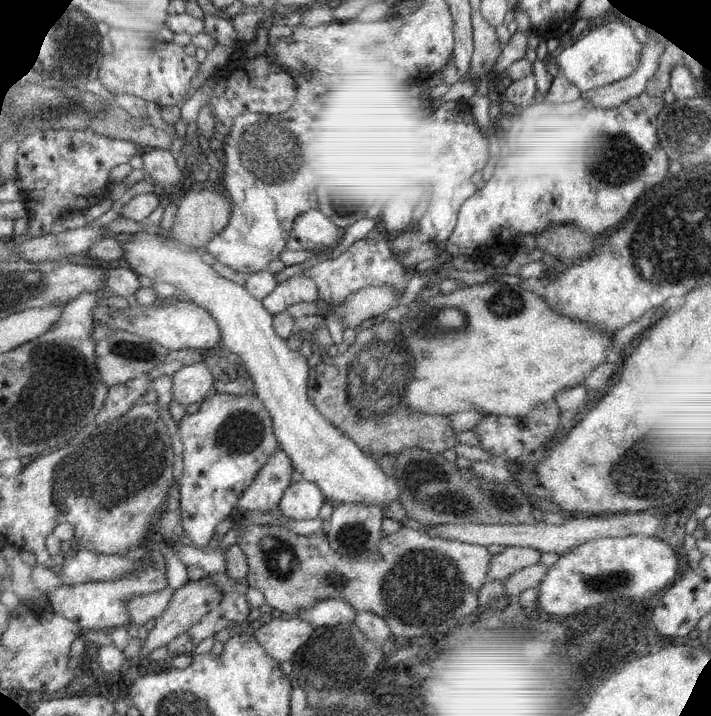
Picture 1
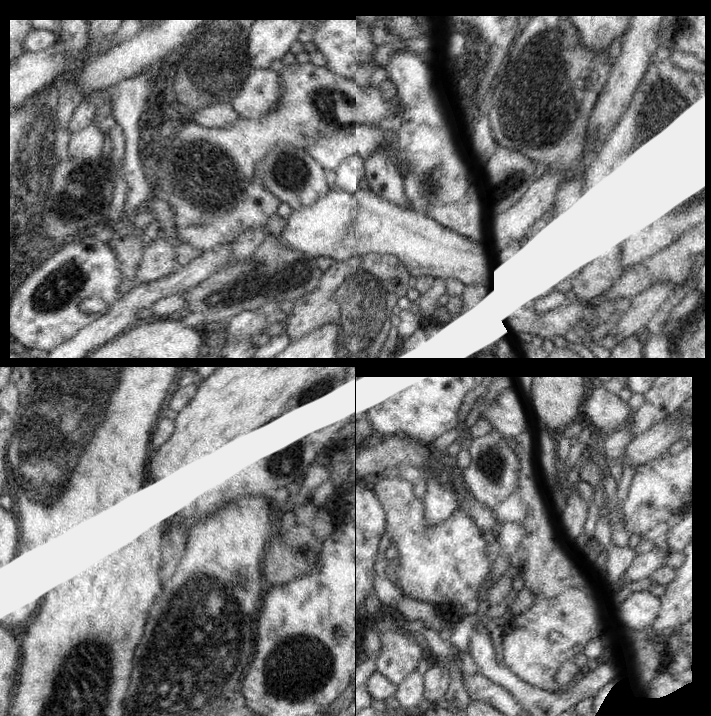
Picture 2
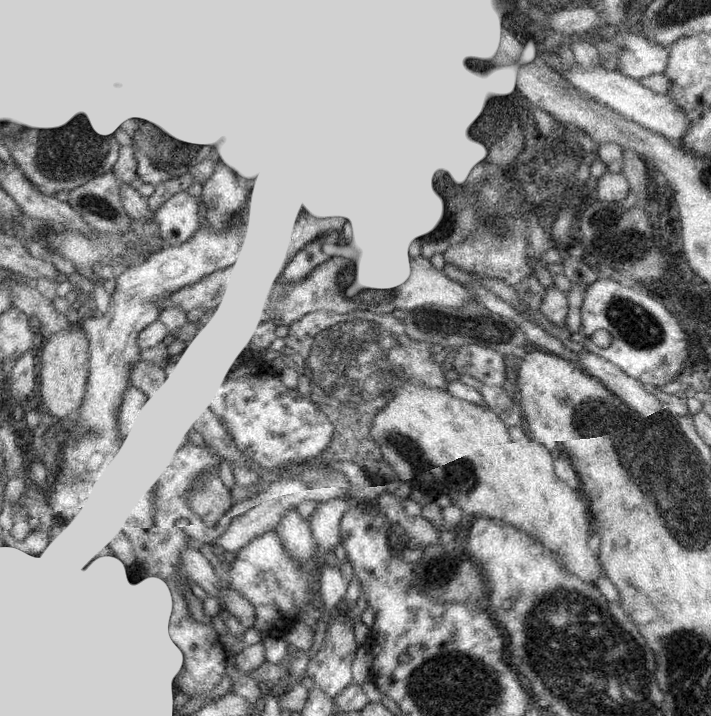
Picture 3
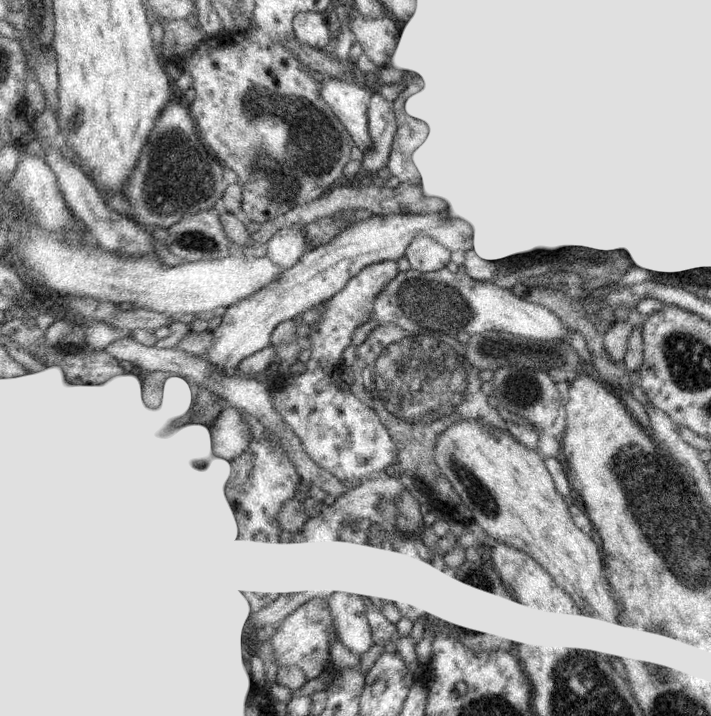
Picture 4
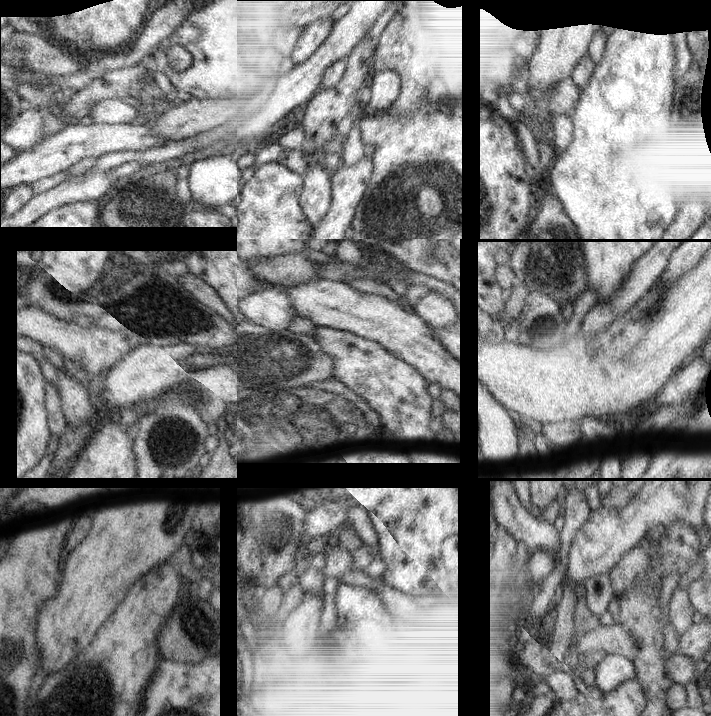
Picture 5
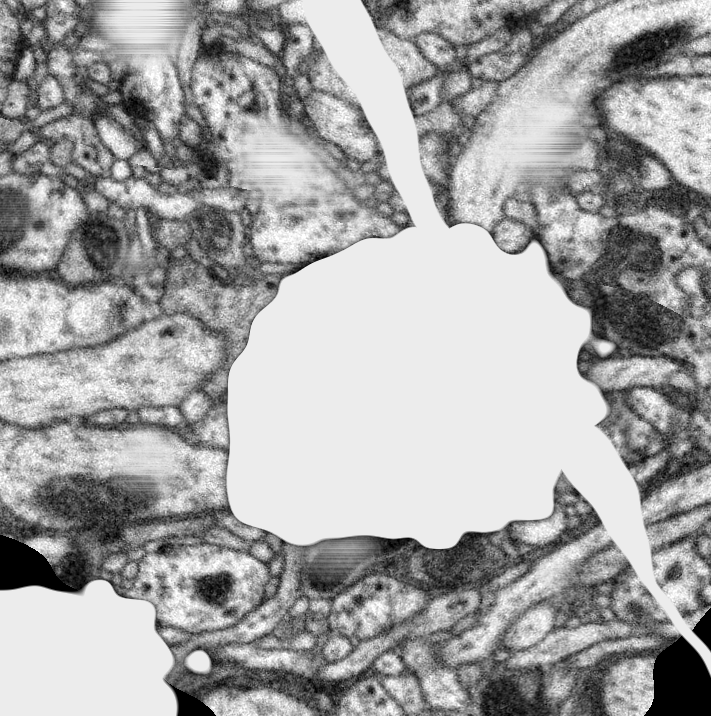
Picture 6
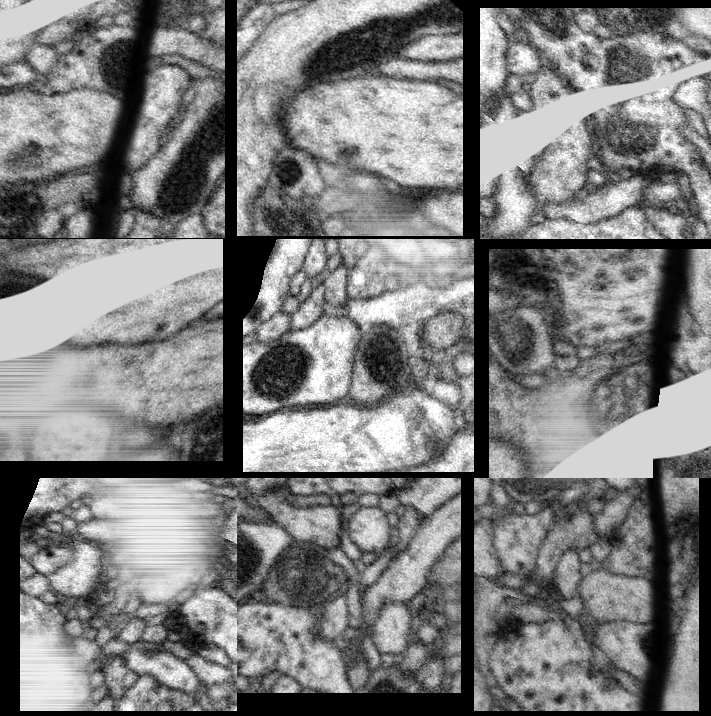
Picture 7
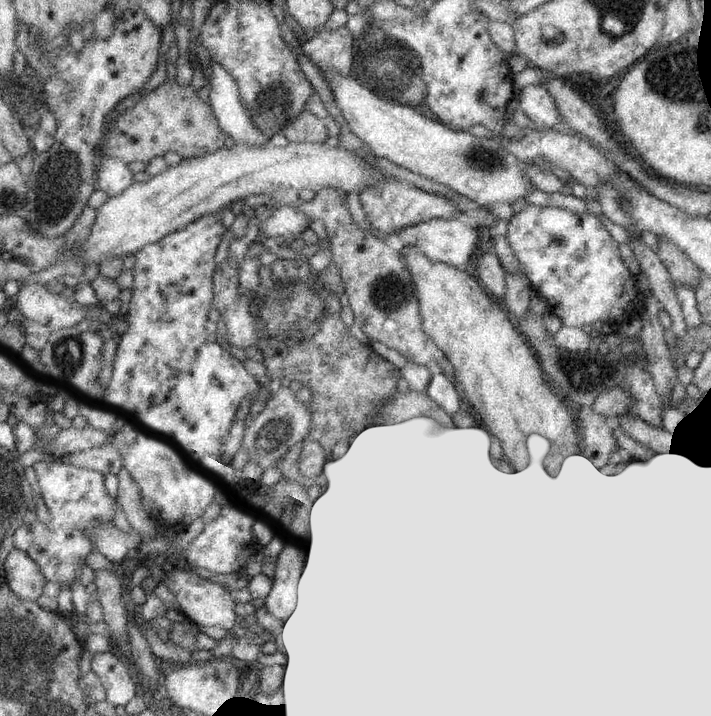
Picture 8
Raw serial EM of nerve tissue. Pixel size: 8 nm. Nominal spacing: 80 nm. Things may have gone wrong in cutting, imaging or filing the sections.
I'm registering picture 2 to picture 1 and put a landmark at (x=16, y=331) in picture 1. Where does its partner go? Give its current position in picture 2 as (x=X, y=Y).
(x=607, y=110)

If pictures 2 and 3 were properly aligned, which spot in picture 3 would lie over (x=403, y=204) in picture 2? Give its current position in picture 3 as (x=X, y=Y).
(x=299, y=268)

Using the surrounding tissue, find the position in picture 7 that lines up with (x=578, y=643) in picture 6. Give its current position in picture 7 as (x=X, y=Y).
(x=433, y=657)

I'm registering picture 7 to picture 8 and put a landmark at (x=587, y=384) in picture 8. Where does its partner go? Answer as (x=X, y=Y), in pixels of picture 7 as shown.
(x=200, y=435)

